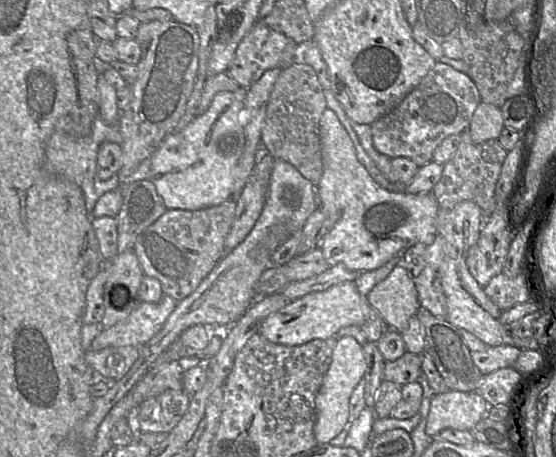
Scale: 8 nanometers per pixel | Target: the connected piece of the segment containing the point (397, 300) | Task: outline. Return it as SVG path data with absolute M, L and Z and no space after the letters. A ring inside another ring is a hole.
M399 265L370 290L366 299L390 328L400 334L408 327L409 319L416 315L420 307L413 279Z

